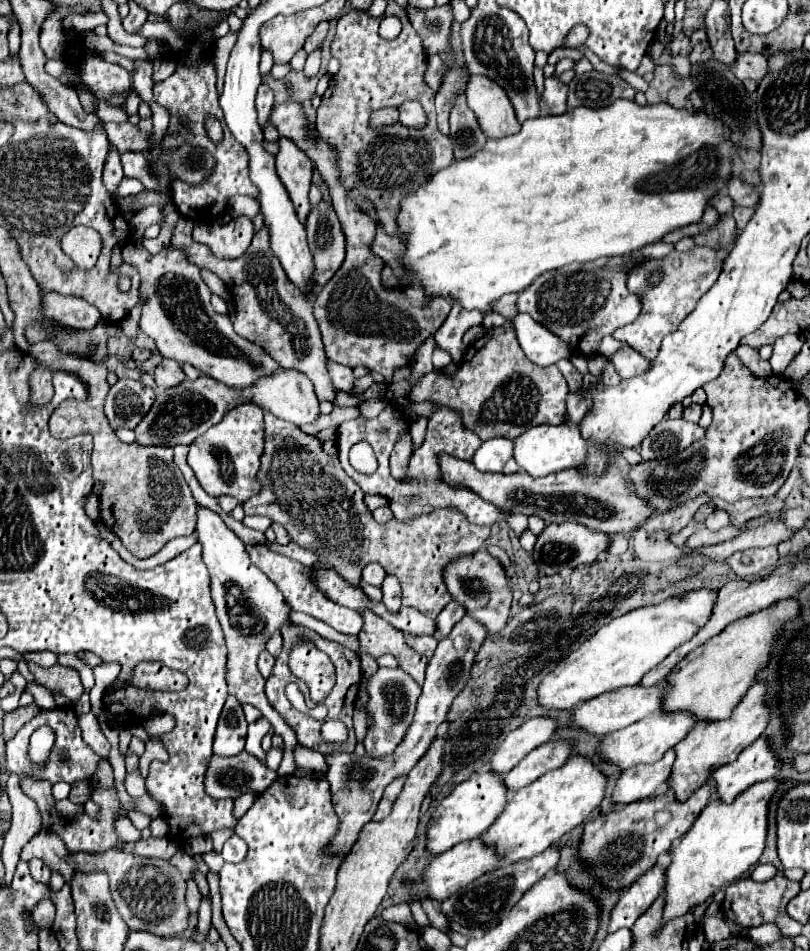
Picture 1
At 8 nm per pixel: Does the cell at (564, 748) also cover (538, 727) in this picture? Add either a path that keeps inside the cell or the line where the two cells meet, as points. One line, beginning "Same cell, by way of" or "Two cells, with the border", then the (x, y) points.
Two cells, with the border (503, 776), (506, 776), (506, 773), (514, 769), (530, 751), (551, 740)

